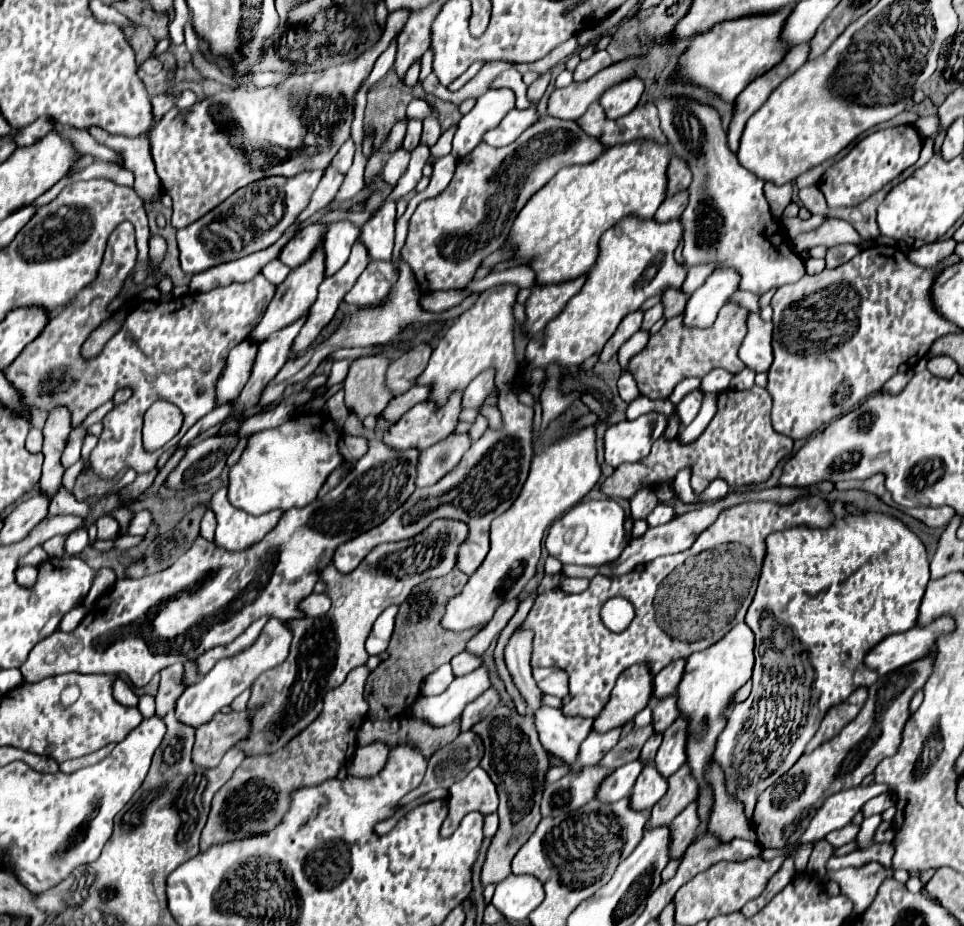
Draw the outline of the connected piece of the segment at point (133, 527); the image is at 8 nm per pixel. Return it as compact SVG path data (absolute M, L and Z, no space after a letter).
M140 510L140 512L136 512L136 516L128 528L128 534L146 534L150 526L152 526L152 514L148 510Z

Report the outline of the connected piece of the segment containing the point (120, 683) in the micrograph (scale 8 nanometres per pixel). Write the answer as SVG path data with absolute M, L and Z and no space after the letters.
M120 676L114 678L112 688L114 688L116 700L118 700L120 704L126 704L126 706L136 706L136 704L138 704L138 696L132 692L132 688L130 688Z

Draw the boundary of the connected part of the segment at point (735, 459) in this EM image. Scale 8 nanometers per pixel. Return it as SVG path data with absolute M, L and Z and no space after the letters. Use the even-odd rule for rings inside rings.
M754 386L750 390L724 390L718 394L718 410L710 422L710 426L690 444L682 444L680 438L668 440L666 436L654 442L652 452L634 464L622 464L608 476L600 490L610 498L630 500L642 486L658 486L658 482L674 480L678 470L692 470L692 488L702 492L710 480L724 478L732 488L764 482L770 478L776 464L792 452L794 440L778 434L770 424L772 398L766 388ZM784 442L784 450L782 450Z

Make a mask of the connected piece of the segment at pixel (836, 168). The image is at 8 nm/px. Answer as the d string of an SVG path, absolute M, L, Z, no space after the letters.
M912 124L892 126L876 130L874 134L862 138L842 160L832 164L820 178L818 188L824 192L828 208L840 206L856 206L878 192L884 184L912 166L922 150L922 138Z

